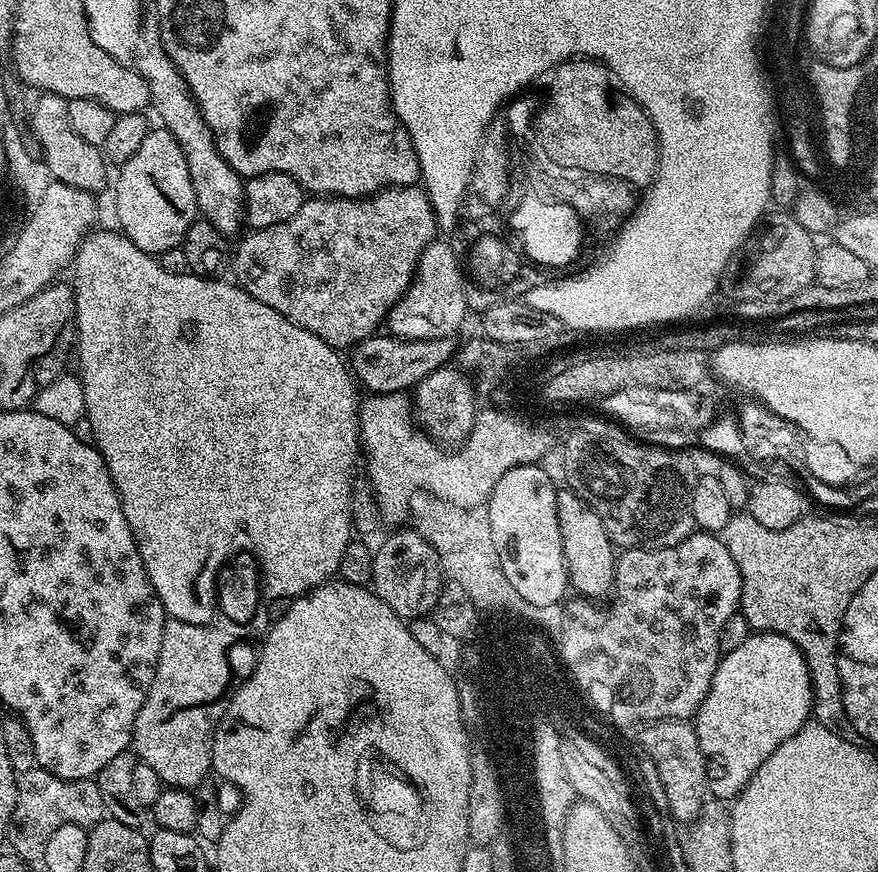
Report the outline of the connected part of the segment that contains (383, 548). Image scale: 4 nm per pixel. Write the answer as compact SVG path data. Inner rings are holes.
M411 531L385 535L372 557L374 574L371 587L382 598L382 602L386 602L386 606L390 606L390 610L394 610L394 614L406 622L431 614L436 609L442 591L440 557L425 536L421 536L419 531Z

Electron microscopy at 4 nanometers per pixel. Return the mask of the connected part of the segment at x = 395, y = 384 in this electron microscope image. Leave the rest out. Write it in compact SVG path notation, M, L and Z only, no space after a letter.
M391 334L368 336L350 349L350 371L359 387L368 394L403 392L415 389L434 370L451 365L458 351L455 335L433 340L406 340Z

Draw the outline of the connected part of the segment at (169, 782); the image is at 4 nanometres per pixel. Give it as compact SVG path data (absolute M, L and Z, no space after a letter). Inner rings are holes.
M168 618L164 621L164 633L162 634L162 650L158 658L158 666L154 674L154 682L150 686L150 690L146 694L146 702L142 702L142 710L138 710L138 718L134 722L134 730L132 731L131 747L134 749L137 757L146 766L150 766L150 770L154 770L154 774L158 774L158 778L162 783L170 788L186 788L196 790L196 787L204 780L204 775L212 772L212 738L216 730L220 717L224 714L224 705L232 699L236 689L242 683L242 672L232 665L232 660L244 660L248 655L251 657L254 652L254 644L248 640L244 640L245 629L239 624L225 623L225 628L215 628L215 623L191 624L190 622L178 622L177 620Z

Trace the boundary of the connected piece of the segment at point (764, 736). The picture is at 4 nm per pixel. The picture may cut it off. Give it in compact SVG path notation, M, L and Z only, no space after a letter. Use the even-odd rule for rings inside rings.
M777 632L749 634L738 650L720 657L710 690L696 711L694 727L704 755L707 791L721 802L731 802L750 778L814 712L812 679L804 655Z

